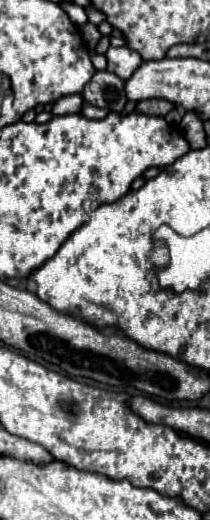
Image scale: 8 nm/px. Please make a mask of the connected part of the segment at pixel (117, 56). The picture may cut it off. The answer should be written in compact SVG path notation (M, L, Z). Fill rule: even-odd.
M111 46L105 56L107 56L107 70L117 74L123 80L127 80L139 68L139 64L143 62L141 56L127 46L121 46L121 48Z

